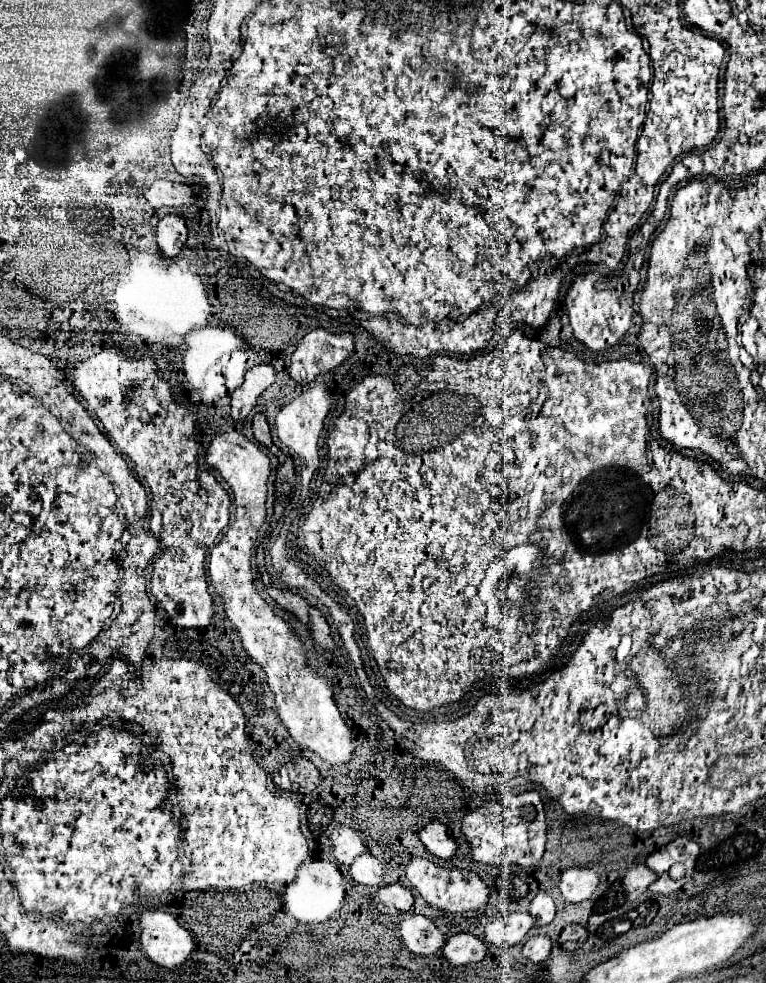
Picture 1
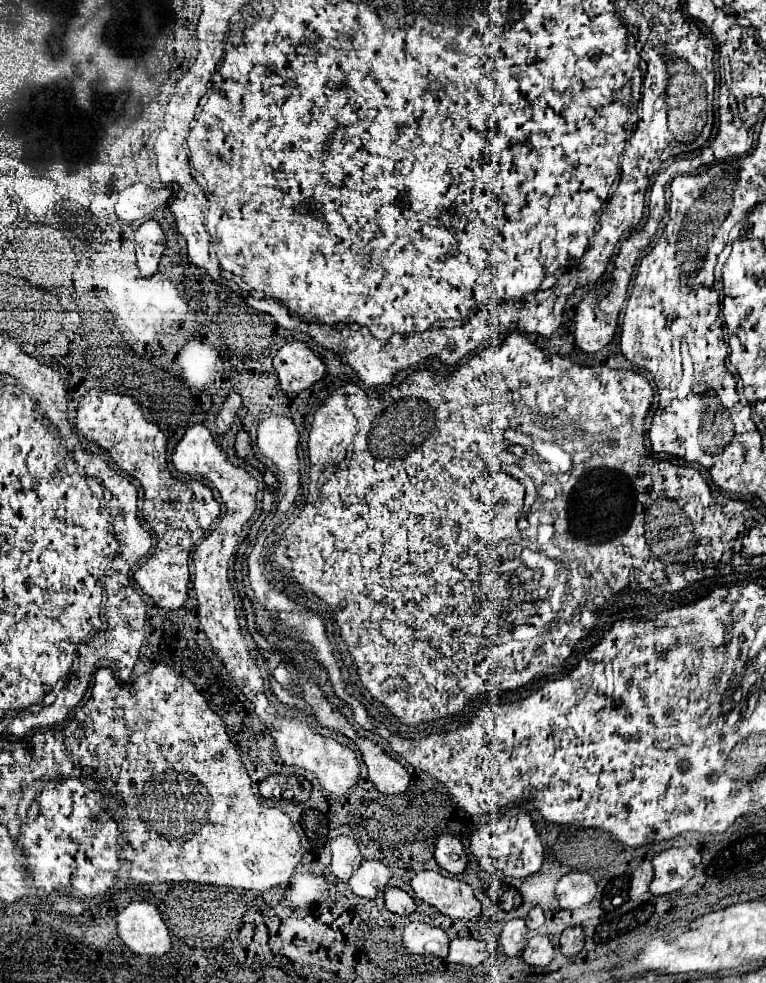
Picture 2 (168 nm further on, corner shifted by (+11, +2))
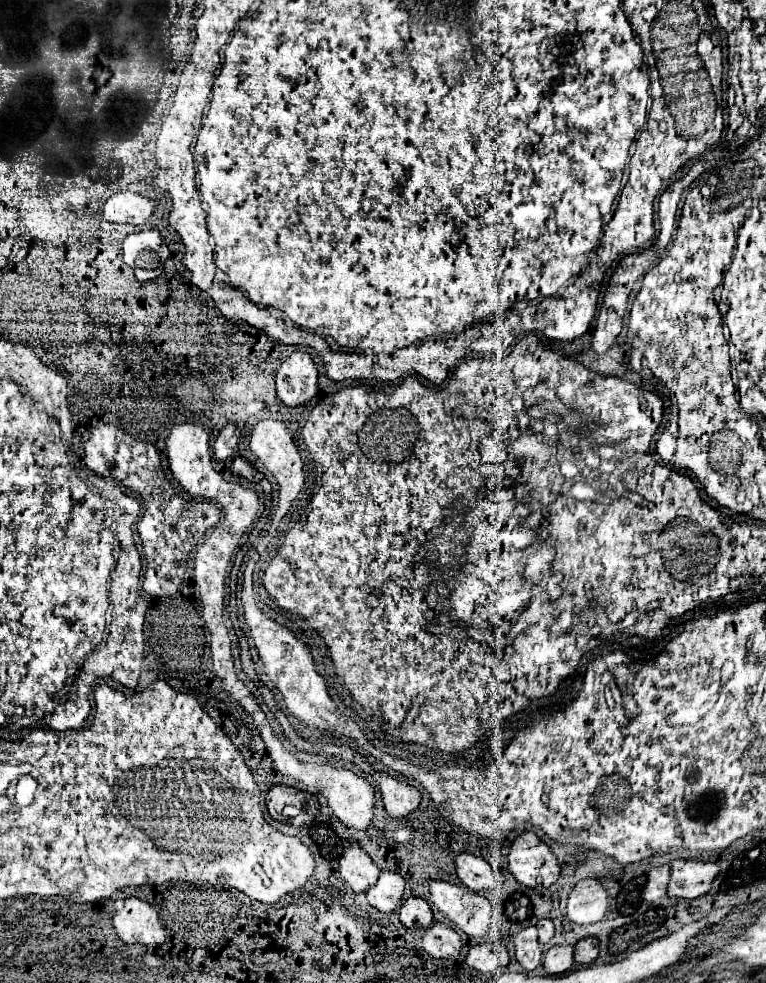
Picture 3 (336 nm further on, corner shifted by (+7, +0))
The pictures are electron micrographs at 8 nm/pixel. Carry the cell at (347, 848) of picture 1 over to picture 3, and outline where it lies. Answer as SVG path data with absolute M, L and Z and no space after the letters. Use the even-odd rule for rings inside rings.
M348 847L340 857L340 875L352 887L352 891L366 893L378 881L380 869L366 851Z

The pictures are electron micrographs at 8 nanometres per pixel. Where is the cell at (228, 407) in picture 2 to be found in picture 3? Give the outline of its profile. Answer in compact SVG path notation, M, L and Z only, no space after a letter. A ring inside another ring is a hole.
M226 425L218 437L212 443L214 449L214 459L218 463L226 463L228 459L232 459L236 455L236 447L238 447L238 439L240 439L240 431L236 425Z

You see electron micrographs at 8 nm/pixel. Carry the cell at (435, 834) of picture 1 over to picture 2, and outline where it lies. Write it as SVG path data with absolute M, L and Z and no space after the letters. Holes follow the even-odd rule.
M442 835L436 839L434 857L436 857L436 863L452 875L462 873L466 863L468 863L462 843L452 835Z

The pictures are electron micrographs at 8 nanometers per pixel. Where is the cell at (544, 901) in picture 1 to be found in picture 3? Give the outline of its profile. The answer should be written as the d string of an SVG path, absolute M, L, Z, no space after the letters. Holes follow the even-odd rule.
M540 919L536 923L536 927L538 927L538 939L540 939L540 943L548 943L554 937L554 923L550 919Z

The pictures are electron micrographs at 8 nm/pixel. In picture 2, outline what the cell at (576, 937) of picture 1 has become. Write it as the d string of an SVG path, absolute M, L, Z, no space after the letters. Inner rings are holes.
M568 927L562 937L560 937L560 953L566 957L572 957L576 953L580 953L584 945L584 931L580 927Z

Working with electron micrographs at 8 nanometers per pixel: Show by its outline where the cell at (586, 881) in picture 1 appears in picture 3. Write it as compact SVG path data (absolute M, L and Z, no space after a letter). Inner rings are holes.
M582 879L568 897L568 919L578 925L590 925L604 919L608 911L606 889L598 879Z

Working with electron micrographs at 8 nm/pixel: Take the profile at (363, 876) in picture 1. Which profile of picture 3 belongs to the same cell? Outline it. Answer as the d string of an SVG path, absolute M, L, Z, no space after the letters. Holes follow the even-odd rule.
M382 871L376 885L372 885L366 893L372 907L376 907L382 913L392 913L396 907L400 907L404 895L404 879L398 873Z

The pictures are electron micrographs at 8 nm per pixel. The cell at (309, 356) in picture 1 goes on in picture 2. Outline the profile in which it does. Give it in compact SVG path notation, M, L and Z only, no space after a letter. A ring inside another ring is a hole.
M286 343L274 357L274 369L280 379L280 387L286 393L298 393L324 377L324 361L304 343Z

